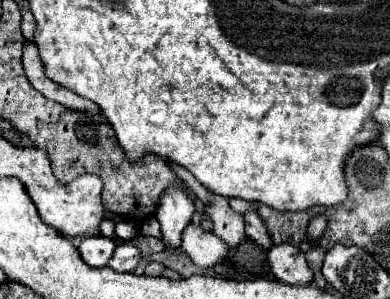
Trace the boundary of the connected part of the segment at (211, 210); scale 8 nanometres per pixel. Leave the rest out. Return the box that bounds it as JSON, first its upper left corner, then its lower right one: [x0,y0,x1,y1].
[205,193,247,249]

